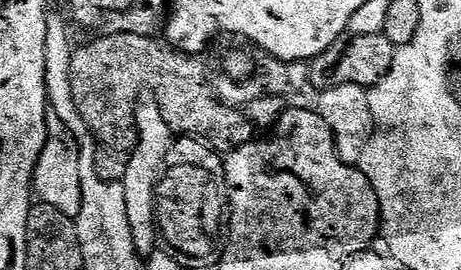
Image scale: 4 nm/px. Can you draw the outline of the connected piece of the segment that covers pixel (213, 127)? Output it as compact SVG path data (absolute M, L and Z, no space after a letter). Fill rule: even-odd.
M124 31L97 37L86 45L78 44L71 59L71 95L75 95L81 125L97 136L98 146L106 145L109 149L118 149L123 155L128 154L137 146L134 120L137 103L148 91L159 103L167 123L178 134L189 139L218 141L213 142L218 146L245 145L251 137L241 133L242 110L240 113L213 97L209 90L209 73L201 60L200 56L173 48L160 36L148 37Z

